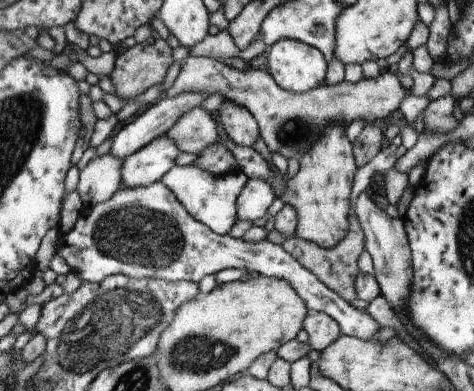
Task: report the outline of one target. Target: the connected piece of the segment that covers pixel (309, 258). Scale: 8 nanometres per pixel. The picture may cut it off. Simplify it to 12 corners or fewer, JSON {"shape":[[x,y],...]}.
{"shape":[[358,216],[332,248],[294,238],[282,248],[346,302],[358,298]]}

